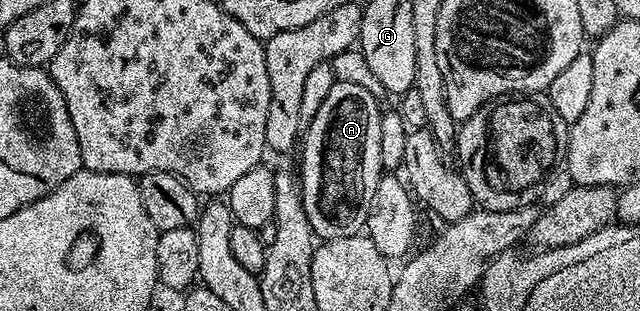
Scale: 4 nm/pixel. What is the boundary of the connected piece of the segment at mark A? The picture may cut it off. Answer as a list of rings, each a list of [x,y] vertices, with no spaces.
[[[338,80],[323,99],[314,120],[304,129],[299,144],[299,181],[314,237],[322,241],[347,238],[365,228],[375,186],[383,175],[379,162],[382,111],[382,105],[363,86]]]

